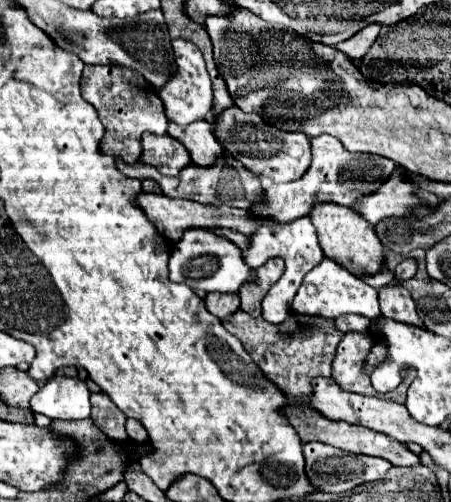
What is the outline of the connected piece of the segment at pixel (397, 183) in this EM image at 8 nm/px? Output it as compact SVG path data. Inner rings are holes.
M393 171L393 175L389 179L385 179L385 183L379 189L357 199L353 203L353 209L373 225L387 217L411 215L411 211L419 203L423 203L419 197L411 195L411 191L415 187L417 185L405 181L401 171Z

